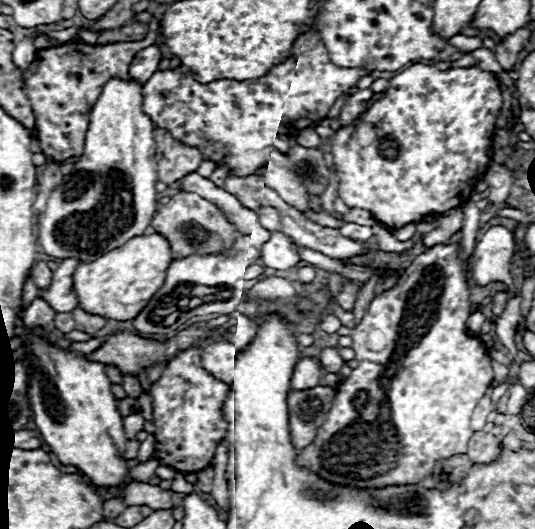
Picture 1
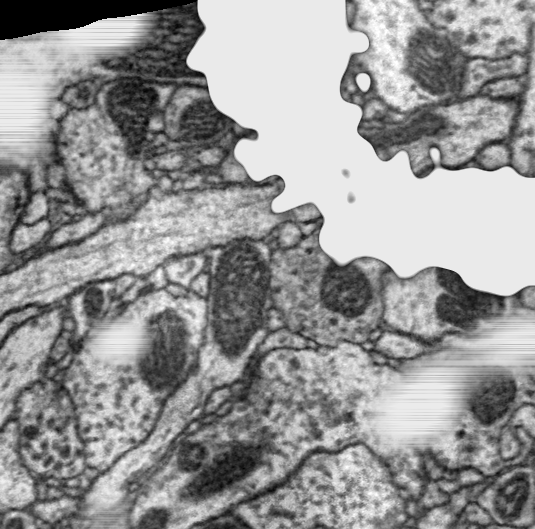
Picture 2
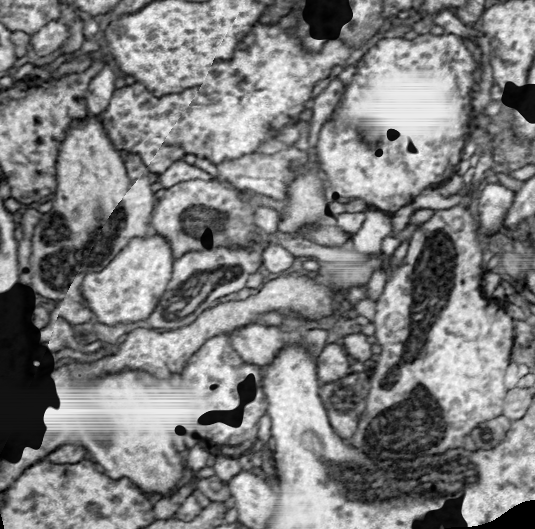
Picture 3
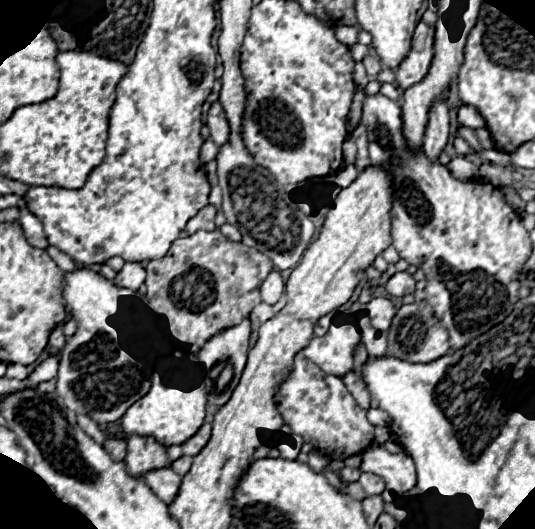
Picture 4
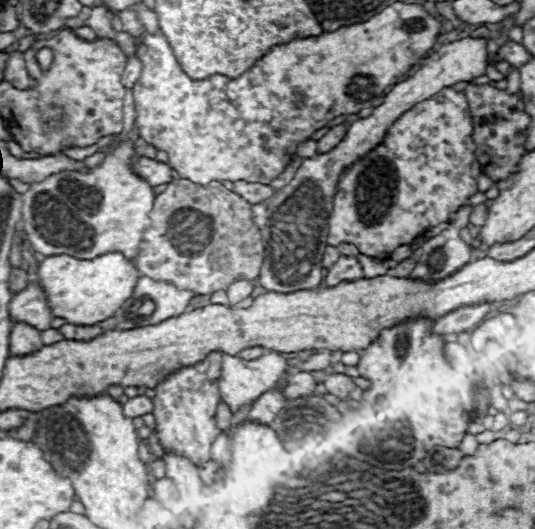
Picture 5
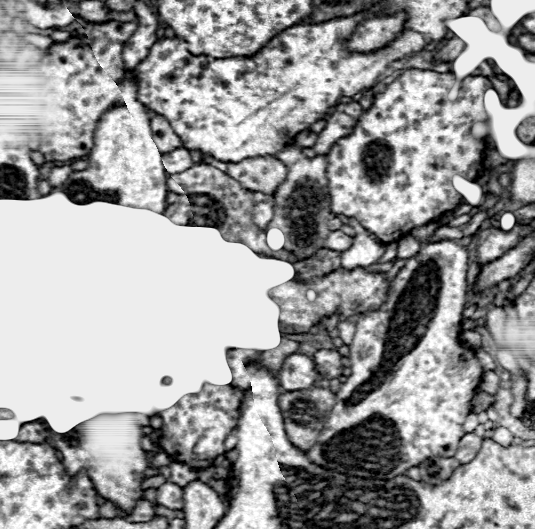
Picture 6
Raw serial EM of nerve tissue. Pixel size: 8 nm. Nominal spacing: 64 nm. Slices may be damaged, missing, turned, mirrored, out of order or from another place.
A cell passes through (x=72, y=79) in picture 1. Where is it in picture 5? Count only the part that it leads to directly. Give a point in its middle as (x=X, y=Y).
(x=80, y=100)

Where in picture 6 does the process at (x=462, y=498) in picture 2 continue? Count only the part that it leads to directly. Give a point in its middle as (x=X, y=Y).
(x=93, y=11)

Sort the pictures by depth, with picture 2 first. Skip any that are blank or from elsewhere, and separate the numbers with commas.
2, 5, 4, 6, 3, 1

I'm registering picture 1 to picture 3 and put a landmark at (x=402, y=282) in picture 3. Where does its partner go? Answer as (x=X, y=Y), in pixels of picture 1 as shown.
(x=390, y=303)

